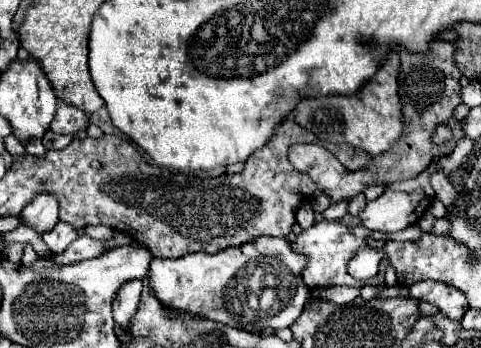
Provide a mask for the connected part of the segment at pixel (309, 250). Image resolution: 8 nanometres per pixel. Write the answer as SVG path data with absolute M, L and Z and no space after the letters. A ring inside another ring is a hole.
M319 221L313 225L313 229L305 229L303 233L297 235L297 239L291 243L291 249L307 257L307 267L303 269L303 281L309 289L321 289L321 287L333 287L333 285L353 285L353 287L363 287L363 285L383 285L385 283L385 271L389 267L389 259L383 257L381 261L381 271L367 279L367 281L357 281L347 273L347 263L353 257L353 253L363 247L383 247L385 241L375 241L375 239L359 239L355 237L349 227L343 227L339 221Z

